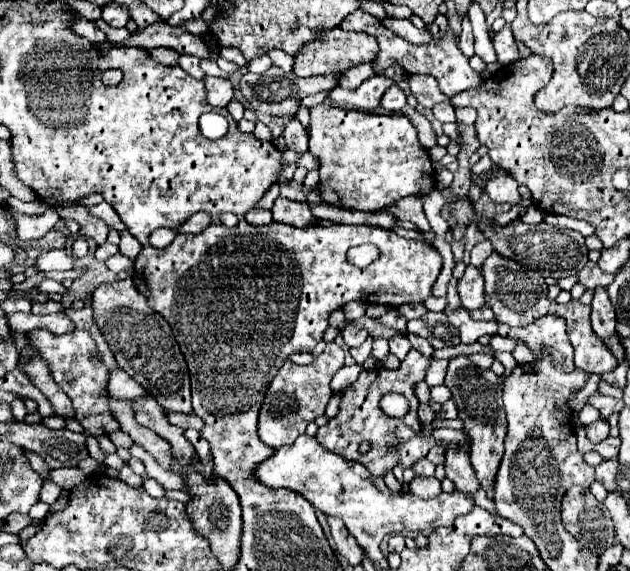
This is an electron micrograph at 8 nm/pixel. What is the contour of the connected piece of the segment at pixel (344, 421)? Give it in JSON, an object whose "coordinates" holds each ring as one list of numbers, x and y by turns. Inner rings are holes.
{"coordinates":[[410,350,408,356,402,360,402,364,400,364,398,370,388,370,388,368,378,368,378,370,372,370,372,372,366,372,364,370,360,374,360,378,352,386,348,386,344,390,344,398,342,398,342,404,340,404,340,412,324,428,318,430,316,440,324,448,328,448,330,452,340,454,346,460,358,460,358,462,362,462,374,476,384,476,384,472,386,470,392,470,396,464,402,464,404,468,410,468,412,464,416,464,418,460,422,460,432,446,436,446,436,444,444,446,442,442,434,440,432,436,430,438,422,438,420,436,422,424,420,424,420,420,416,416,418,398,414,394,414,388,416,388,418,382,424,380,428,366,430,366,430,358,422,356,416,350],[386,392,398,392,398,394,406,396,406,400,410,404,410,412,404,418,390,418,390,416,386,416,380,410,378,402,380,402,380,398],[398,424,410,426,416,432,416,436,410,438,410,440,406,440,406,442,398,440,396,438,396,426],[362,442,368,442,370,444,370,450,366,454,360,454,360,444],[388,444,394,444,396,446,396,452,390,452,388,450]]}

